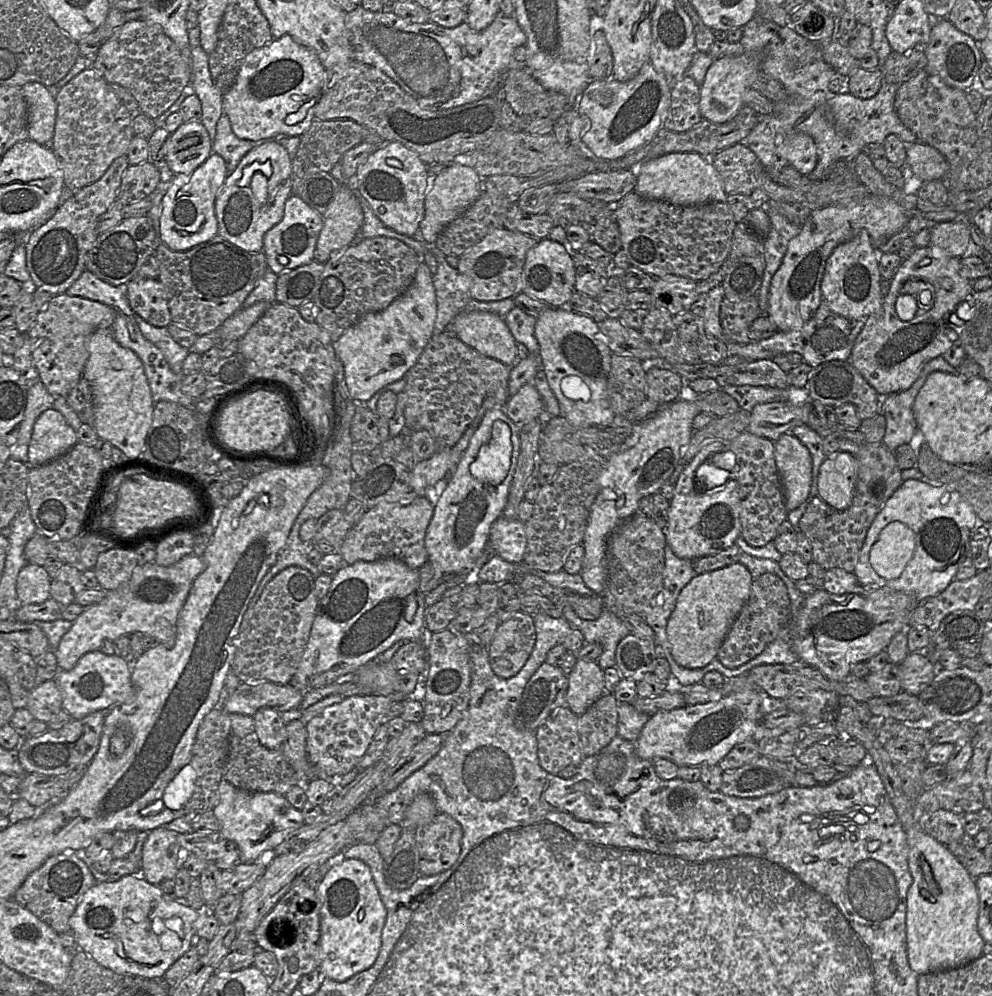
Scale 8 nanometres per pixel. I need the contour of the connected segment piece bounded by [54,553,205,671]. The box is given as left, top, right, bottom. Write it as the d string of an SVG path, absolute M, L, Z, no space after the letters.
M193 553L184 556L170 566L160 566L156 563L136 566L131 578L113 591L106 591L106 597L99 603L85 607L85 610L73 621L72 627L61 638L54 653L58 668L69 671L74 668L78 660L86 653L99 650L104 641L115 641L121 636L140 634L153 637L166 648L172 648L176 638L176 622L190 588L197 576L205 570L205 563L201 557Z

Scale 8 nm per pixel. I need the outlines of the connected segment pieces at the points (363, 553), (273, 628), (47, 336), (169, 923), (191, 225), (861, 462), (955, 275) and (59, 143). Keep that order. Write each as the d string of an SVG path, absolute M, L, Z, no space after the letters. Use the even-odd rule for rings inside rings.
M422 496L410 504L381 504L369 508L338 546L338 552L344 564L396 558L411 569L420 569L429 562L425 548L425 535L433 516L434 506L433 496Z
M289 566L268 582L247 628L233 640L236 653L232 671L241 682L250 685L291 682L306 648L318 603L314 576L304 568Z
M66 293L54 295L47 305L38 312L27 332L31 341L31 354L39 373L39 380L53 396L66 396L83 376L85 364L89 358L88 341L92 333L100 328L111 328L116 317L115 310L103 303Z
M127 875L115 882L101 882L90 888L81 899L74 914L69 920L69 925L80 949L98 962L100 965L111 969L117 974L134 975L146 979L163 978L166 971L191 947L192 937L196 934L195 922L199 916L198 910L188 905L182 905L169 899L159 888L159 885L150 884L146 879L138 879L134 875Z
M216 153L191 174L175 174L162 199L160 241L173 251L187 251L217 235L215 199L227 176L225 161Z
M881 442L859 445L855 457L857 459L857 479L850 507L838 511L816 495L806 508L797 527L805 534L812 546L813 562L826 570L840 568L847 572L854 571L871 524L887 500L903 482L902 470L896 463L894 451Z
M935 246L916 248L908 259L903 260L891 280L890 290L883 298L882 313L866 318L848 361L880 396L908 389L927 362L942 356L951 347L952 342L946 334L947 327L961 337L962 329L952 317L959 317L958 306L966 302L974 292L972 282L961 275L961 267L962 258L954 257ZM910 280L932 284L935 301L930 310L917 313L912 320L903 321L897 314L896 300L902 286Z
M88 67L56 95L56 123L51 148L63 172L65 188L77 191L100 179L112 162L127 149L134 135L133 117L120 102L110 84Z

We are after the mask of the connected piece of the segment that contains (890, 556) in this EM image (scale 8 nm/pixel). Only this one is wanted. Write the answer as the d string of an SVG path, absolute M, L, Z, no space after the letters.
M894 521L881 532L870 550L874 571L887 580L897 579L913 557L915 534L904 523Z

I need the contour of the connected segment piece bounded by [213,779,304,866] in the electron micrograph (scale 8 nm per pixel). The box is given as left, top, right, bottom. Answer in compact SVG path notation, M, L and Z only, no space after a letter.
M226 779L218 787L218 800L213 808L220 823L221 835L236 843L240 851L241 863L252 864L260 859L267 866L277 855L275 848L292 830L303 826L300 810L294 808L284 795L271 792L247 792L236 788Z

